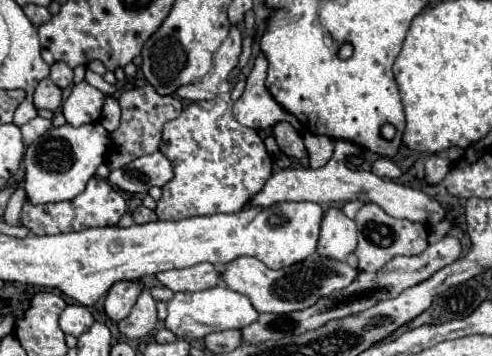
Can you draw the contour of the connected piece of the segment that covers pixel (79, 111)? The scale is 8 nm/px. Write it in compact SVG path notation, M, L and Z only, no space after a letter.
M87 81L77 83L71 89L71 95L63 103L63 115L69 125L79 127L85 123L93 123L101 117L101 107L103 107L105 95L91 87Z

